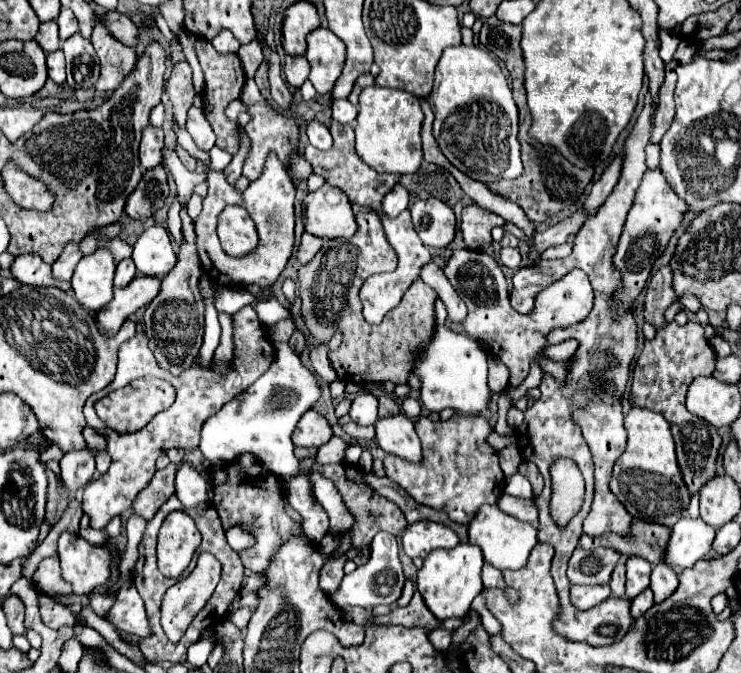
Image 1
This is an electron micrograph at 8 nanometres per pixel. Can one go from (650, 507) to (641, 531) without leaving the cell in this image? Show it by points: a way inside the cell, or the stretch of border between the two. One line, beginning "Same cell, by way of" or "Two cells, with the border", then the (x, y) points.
Two cells, with the border (634, 519), (642, 519), (651, 523), (660, 523), (661, 525), (666, 525), (667, 527), (671, 528)

